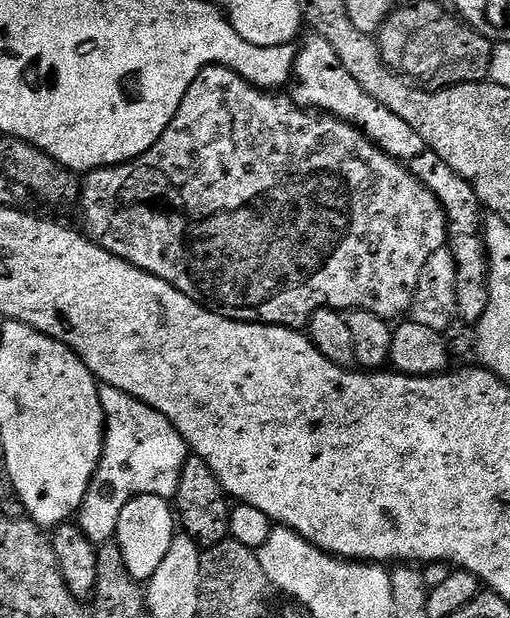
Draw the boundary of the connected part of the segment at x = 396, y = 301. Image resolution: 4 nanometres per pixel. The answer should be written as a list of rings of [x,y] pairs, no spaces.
[[[221,65],[205,67],[196,81],[188,85],[188,93],[184,93],[176,117],[172,117],[168,129],[164,129],[152,149],[129,163],[95,167],[81,180],[81,207],[81,226],[95,243],[108,253],[136,265],[136,269],[168,281],[168,285],[180,289],[180,293],[192,297],[192,301],[209,311],[241,323],[267,323],[295,329],[305,328],[312,313],[325,307],[343,313],[367,311],[387,321],[397,320],[402,317],[397,315],[405,311],[407,314],[413,308],[416,285],[420,285],[420,273],[424,273],[428,257],[448,243],[446,214],[440,201],[436,201],[433,193],[403,163],[397,163],[392,156],[381,151],[363,131],[335,115],[296,105],[289,94],[253,87],[240,73]]]

